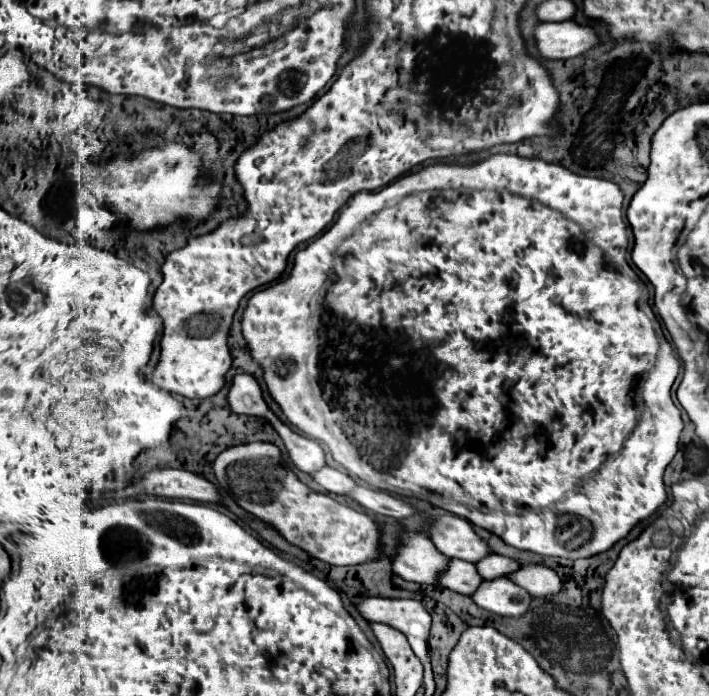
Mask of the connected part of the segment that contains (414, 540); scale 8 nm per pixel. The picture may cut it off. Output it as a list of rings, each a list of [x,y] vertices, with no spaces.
[[[407,532],[399,554],[393,560],[393,572],[409,582],[437,586],[439,576],[445,574],[449,562],[451,558],[443,556],[443,552],[439,552],[427,536]]]

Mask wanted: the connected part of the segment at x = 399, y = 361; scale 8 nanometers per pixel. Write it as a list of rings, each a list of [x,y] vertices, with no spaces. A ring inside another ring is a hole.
[[[492,154],[492,155],[490,155],[490,156],[489,156],[489,157],[487,157],[487,158],[486,158],[486,159],[485,159],[485,160],[483,160],[483,162],[479,162],[479,163],[476,163],[476,164],[474,164],[474,165],[471,165],[471,166],[462,166],[462,165],[450,165],[450,164],[449,164],[449,165],[448,165],[448,164],[442,164],[442,163],[439,163],[439,164],[436,164],[436,165],[432,165],[432,166],[429,166],[429,167],[426,167],[426,168],[423,168],[423,169],[422,169],[422,170],[421,170],[421,171],[419,171],[419,172],[415,172],[415,173],[410,173],[410,174],[407,174],[407,175],[406,175],[406,176],[404,176],[404,177],[402,177],[402,178],[400,178],[400,179],[399,179],[399,180],[396,180],[396,181],[394,181],[394,182],[393,182],[393,183],[391,183],[391,184],[389,184],[389,185],[388,185],[388,186],[386,186],[386,187],[385,187],[385,188],[383,188],[383,189],[381,189],[381,191],[379,191],[379,192],[366,192],[366,191],[362,191],[362,192],[359,192],[359,193],[357,193],[357,194],[355,194],[355,195],[354,195],[354,196],[352,196],[352,197],[351,197],[351,198],[350,198],[350,199],[352,199],[352,200],[350,200],[350,201],[348,201],[348,202],[347,202],[347,204],[346,204],[346,205],[345,205],[345,206],[344,206],[344,207],[348,207],[348,208],[345,208],[345,209],[342,209],[342,210],[341,210],[341,211],[340,211],[340,214],[339,214],[339,215],[338,215],[338,218],[337,218],[337,221],[336,221],[336,223],[335,223],[335,224],[333,224],[333,225],[332,225],[332,226],[331,226],[331,227],[330,227],[330,228],[329,228],[329,229],[328,229],[328,230],[327,230],[327,232],[325,232],[325,233],[324,233],[324,234],[323,234],[323,235],[321,235],[321,236],[320,236],[320,237],[317,237],[317,238],[316,238],[316,239],[314,239],[314,240],[313,240],[313,241],[312,241],[312,242],[310,242],[310,243],[309,243],[309,244],[308,244],[308,246],[307,246],[307,248],[303,248],[303,250],[299,250],[299,251],[298,251],[298,252],[297,252],[297,254],[296,254],[296,256],[295,256],[295,259],[294,259],[294,264],[293,264],[293,268],[292,268],[292,270],[291,270],[291,272],[290,272],[290,274],[289,274],[289,278],[285,278],[285,280],[281,280],[281,282],[275,282],[275,284],[271,284],[271,286],[267,286],[267,288],[265,288],[265,290],[261,290],[261,292],[255,292],[255,294],[253,294],[253,296],[251,296],[251,300],[249,300],[249,304],[247,304],[247,308],[245,308],[245,314],[243,314],[243,336],[245,336],[245,340],[247,340],[247,344],[249,344],[249,348],[251,348],[251,354],[253,354],[253,360],[257,360],[257,362],[259,362],[259,364],[261,364],[261,368],[263,368],[263,370],[265,370],[265,382],[267,382],[267,388],[269,388],[269,394],[271,394],[271,396],[273,396],[273,398],[275,398],[275,400],[277,400],[277,402],[279,402],[279,406],[281,406],[281,410],[283,410],[283,412],[285,412],[285,416],[287,416],[287,420],[289,420],[289,424],[290,424],[290,425],[291,425],[291,426],[292,426],[292,427],[293,427],[293,428],[295,428],[295,429],[296,429],[296,430],[297,430],[297,431],[299,431],[299,432],[300,432],[300,433],[302,433],[302,434],[304,434],[304,435],[305,435],[305,436],[307,436],[307,437],[309,437],[309,438],[315,438],[315,440],[319,440],[319,442],[320,442],[320,443],[322,443],[322,444],[321,444],[321,445],[322,445],[322,446],[323,446],[323,447],[324,447],[324,448],[325,448],[325,449],[327,449],[327,450],[326,450],[326,452],[327,452],[327,454],[328,454],[328,455],[331,455],[331,456],[332,456],[332,457],[333,457],[333,454],[331,454],[331,452],[329,452],[329,446],[327,446],[327,428],[335,428],[335,432],[343,432],[343,434],[345,434],[345,436],[347,436],[347,440],[349,440],[349,442],[351,442],[351,444],[353,444],[353,446],[357,446],[357,448],[359,448],[359,452],[361,452],[361,456],[363,456],[363,458],[365,458],[365,460],[367,460],[367,462],[371,462],[371,464],[373,464],[373,468],[375,468],[375,470],[379,470],[379,472],[389,472],[389,474],[391,474],[391,476],[393,476],[393,478],[395,478],[395,486],[393,486],[393,484],[391,484],[391,492],[395,492],[395,494],[403,494],[403,496],[415,496],[415,494],[421,494],[421,496],[415,496],[415,498],[421,498],[421,500],[427,500],[427,502],[431,502],[431,504],[433,504],[433,506],[441,506],[441,508],[445,508],[445,510],[449,510],[449,512],[453,512],[453,514],[457,514],[457,516],[461,516],[461,518],[465,518],[465,520],[469,520],[469,522],[471,522],[471,524],[475,524],[475,526],[479,526],[479,528],[485,528],[485,530],[489,530],[489,532],[493,532],[493,534],[497,534],[497,536],[501,536],[501,538],[503,538],[503,540],[505,540],[505,542],[507,542],[507,544],[511,544],[511,546],[515,546],[515,548],[519,548],[519,550],[531,550],[531,552],[535,552],[535,554],[541,554],[541,556],[561,556],[561,558],[571,558],[571,560],[577,560],[577,558],[587,558],[587,556],[593,556],[593,554],[599,554],[599,552],[605,552],[605,550],[609,550],[609,548],[611,548],[611,546],[613,546],[613,544],[615,544],[615,542],[617,542],[617,540],[621,540],[621,538],[625,538],[625,536],[627,536],[627,534],[629,534],[629,530],[631,530],[631,528],[633,528],[633,526],[635,526],[635,524],[637,524],[637,522],[641,522],[641,520],[645,520],[645,518],[649,518],[649,516],[651,516],[651,514],[653,514],[653,512],[655,512],[655,510],[657,510],[657,508],[659,508],[659,506],[661,506],[661,504],[663,504],[663,502],[665,502],[665,500],[667,500],[667,494],[665,494],[665,486],[663,486],[663,472],[665,472],[665,468],[667,468],[667,466],[669,466],[669,462],[671,462],[671,460],[673,460],[673,456],[675,456],[675,454],[677,454],[677,450],[679,450],[679,436],[681,436],[681,430],[683,430],[683,420],[681,420],[681,410],[679,410],[679,408],[677,408],[677,406],[675,406],[675,402],[673,402],[673,400],[671,400],[671,386],[673,386],[673,382],[675,382],[675,378],[677,378],[677,372],[679,372],[679,360],[677,360],[677,356],[676,356],[676,354],[675,354],[675,352],[674,352],[674,350],[673,350],[673,348],[672,348],[672,346],[671,346],[671,344],[670,344],[670,343],[669,343],[669,342],[667,342],[667,340],[666,340],[666,339],[665,339],[665,337],[664,337],[664,335],[663,335],[663,332],[662,332],[662,328],[661,328],[661,324],[660,324],[660,322],[658,322],[658,321],[657,321],[657,318],[656,318],[656,316],[655,316],[655,313],[654,313],[654,311],[653,311],[653,309],[652,309],[652,306],[647,306],[647,305],[649,305],[649,304],[648,304],[648,299],[647,299],[647,298],[648,298],[648,297],[649,297],[649,294],[648,294],[648,291],[647,291],[647,287],[646,287],[646,285],[645,285],[645,284],[644,284],[644,283],[643,283],[643,282],[642,282],[642,281],[641,281],[641,279],[640,279],[640,278],[639,278],[639,277],[638,277],[638,275],[637,275],[637,274],[636,274],[636,273],[635,273],[635,272],[633,272],[633,268],[631,268],[631,266],[629,266],[629,264],[627,264],[627,258],[625,258],[625,252],[627,252],[627,226],[625,226],[625,224],[623,224],[623,216],[621,216],[621,202],[623,202],[623,192],[621,192],[621,190],[619,190],[619,186],[615,186],[615,184],[613,184],[613,182],[609,182],[609,180],[601,180],[601,178],[587,178],[587,176],[577,176],[577,174],[573,174],[573,172],[569,172],[569,170],[565,170],[565,168],[563,168],[563,166],[559,166],[559,164],[549,164],[549,162],[545,162],[545,160],[531,160],[531,158],[523,158],[523,156],[519,156],[519,155],[517,155],[517,154]],[[330,258],[331,258],[331,272],[327,272],[327,268],[323,268],[323,266],[325,266],[325,262],[327,262],[327,260],[329,260],[329,259],[330,259]],[[343,320],[351,320],[351,322],[357,322],[357,324],[359,324],[359,326],[363,326],[363,328],[343,328]],[[642,379],[647,379],[647,380],[645,380],[645,382],[643,382],[643,386],[641,386],[641,404],[639,404],[639,408],[641,408],[641,414],[637,414],[637,402],[635,402],[635,400],[636,400],[636,401],[637,401],[637,400],[638,400],[638,397],[637,397],[637,395],[636,395],[636,391],[635,391],[635,388],[637,388],[637,385],[638,385],[638,384],[639,384],[639,382],[640,382],[640,380],[642,380]],[[511,394],[517,394],[517,414],[513,414],[513,406],[515,406],[515,402],[513,402],[513,398],[511,398]],[[599,452],[619,452],[619,456],[611,456],[611,458],[607,458],[607,460],[605,460],[605,462],[601,462],[601,464],[597,464],[597,462],[595,462],[595,460],[593,460],[593,458],[599,458]],[[583,458],[587,458],[587,460],[589,460],[589,458],[591,458],[591,460],[589,460],[589,462],[587,462],[587,464],[591,464],[591,466],[587,466],[587,470],[585,470],[585,466],[583,466]],[[563,514],[565,514],[565,538],[563,538],[563,540],[559,540],[559,538],[557,538],[557,530],[559,530],[559,528],[557,528],[557,519],[558,519],[558,517],[559,517],[559,516],[560,516],[560,515],[563,515]]]

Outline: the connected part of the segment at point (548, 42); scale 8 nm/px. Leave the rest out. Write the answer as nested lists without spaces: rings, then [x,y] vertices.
[[[573,20],[543,22],[535,30],[537,48],[545,58],[575,58],[599,46],[599,34],[593,26],[583,26]]]

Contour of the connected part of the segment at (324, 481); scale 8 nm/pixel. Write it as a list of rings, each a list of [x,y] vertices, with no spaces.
[[[329,466],[323,468],[323,470],[319,470],[319,472],[315,472],[313,478],[315,478],[317,484],[321,484],[325,490],[329,490],[333,494],[347,494],[349,490],[353,490],[353,488],[359,486],[349,474],[339,472],[335,468],[329,468]]]

